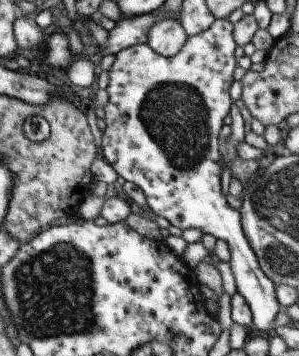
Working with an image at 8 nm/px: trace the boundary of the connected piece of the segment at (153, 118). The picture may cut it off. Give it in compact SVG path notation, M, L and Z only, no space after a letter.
M226 18L215 19L203 32L196 35L187 37L184 42L182 49L178 50L177 54L170 56L169 58L158 55L147 43L146 44L136 44L114 54L114 60L110 69L108 70L108 84L106 86L107 91L107 103L103 107L105 128L103 130L102 139L100 141L100 151L104 159L110 164L110 167L114 169L118 177L122 177L125 181L130 181L134 183L138 188L143 191L145 196L145 203L150 208L150 211L157 215L158 217L163 217L166 224L172 224L176 227L183 229L196 229L198 228L203 234L210 234L217 240L222 240L226 242L229 247L230 259L227 261L229 263L230 269L233 273L233 278L235 281L235 291L238 292L248 304L251 311L251 323L254 324L256 329L260 331L267 331L267 335L274 332L275 325L273 323L275 315L278 310L282 307L277 302L275 296L275 286L273 283L262 273L259 263L257 262L254 252L250 249L248 242L246 241L246 236L243 234L240 214L238 210L232 209L225 197L220 193L220 173L221 167L218 165L218 160L220 159L220 146L217 142L218 132L222 127L222 119L228 115L228 109L232 105L232 100L228 94L228 88L232 83L232 71L236 69L236 58L234 58L234 49L236 49L235 41L233 38L233 25L228 22Z

